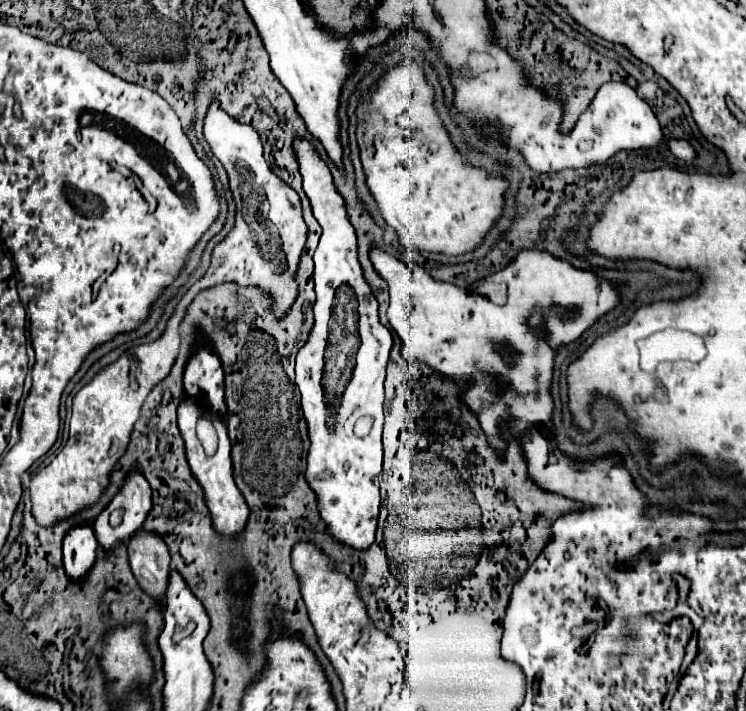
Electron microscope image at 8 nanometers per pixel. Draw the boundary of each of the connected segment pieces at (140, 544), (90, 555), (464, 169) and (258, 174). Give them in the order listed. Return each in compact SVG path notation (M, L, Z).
M137 530L129 544L131 570L147 594L163 600L169 582L171 556L167 544L157 532Z
M79 524L71 528L63 540L63 564L71 578L87 574L91 562L95 562L95 552L99 548L97 536L91 524Z
M407 60L391 68L383 80L379 80L373 88L371 100L375 102L375 156L371 158L371 166L367 166L367 184L373 198L379 204L379 210L385 222L397 230L401 242L409 250L429 250L443 254L463 254L473 250L491 228L495 218L501 214L503 192L507 182L489 176L477 168L469 168L461 156L455 152L449 136L443 130L443 124L437 118L433 108L433 90L427 86L421 68Z
M217 98L207 110L205 140L215 158L227 170L231 194L237 204L233 230L211 252L207 288L229 280L243 286L261 286L273 296L273 314L283 316L289 304L295 300L295 270L307 236L299 196L291 186L271 172L267 160L263 158L261 134L251 124L243 124L229 116Z

